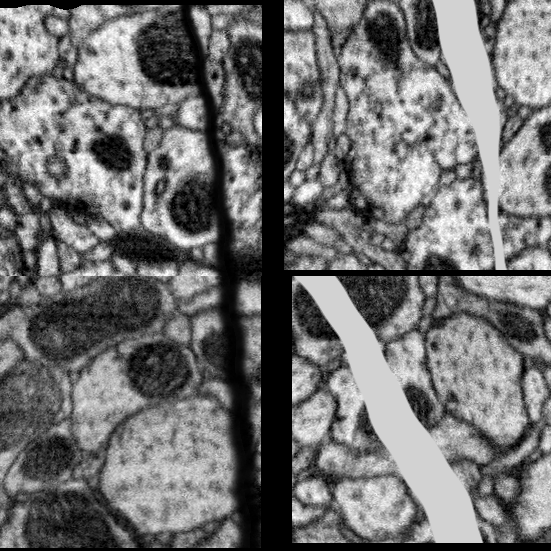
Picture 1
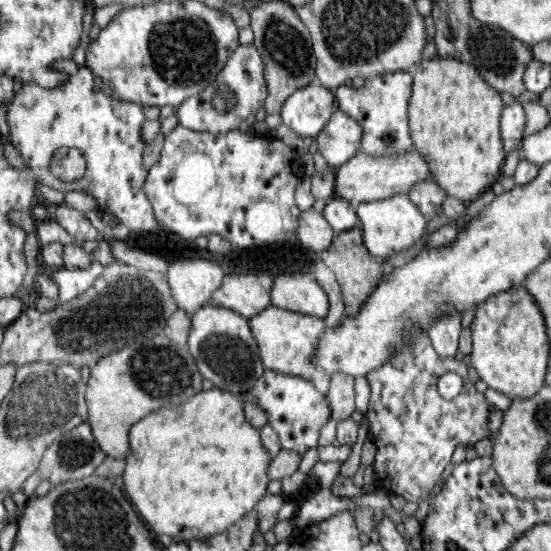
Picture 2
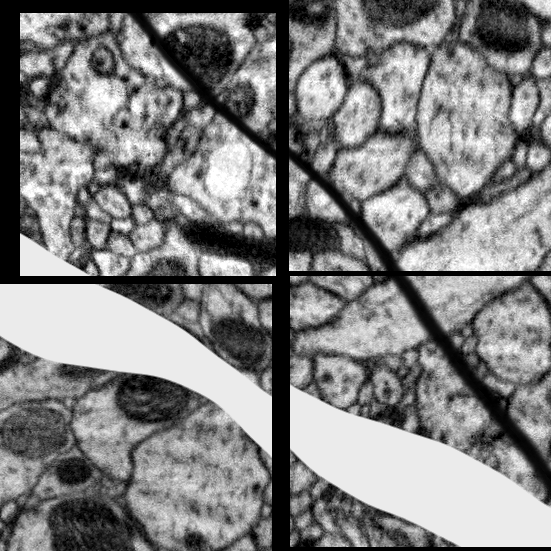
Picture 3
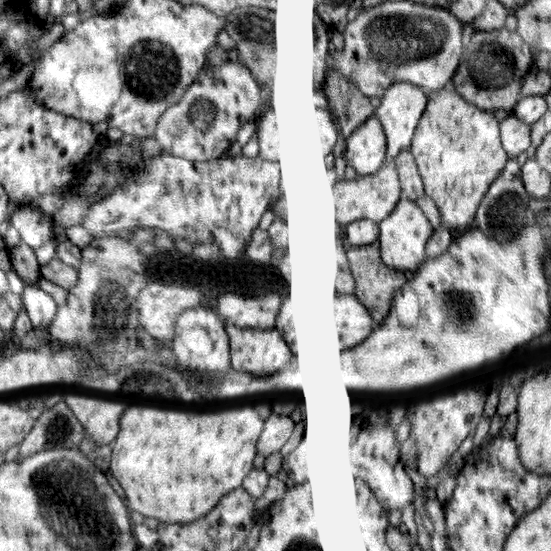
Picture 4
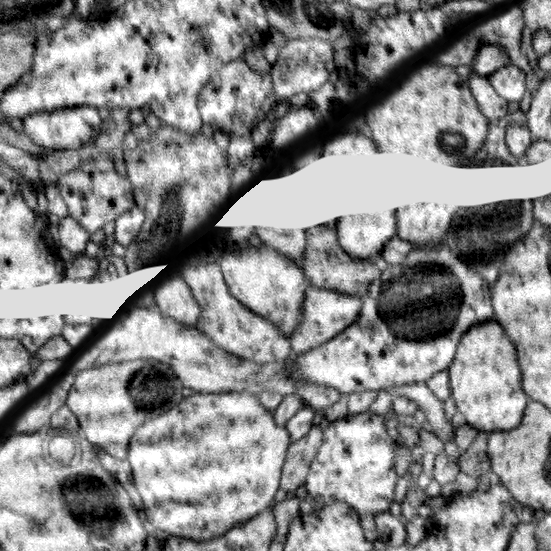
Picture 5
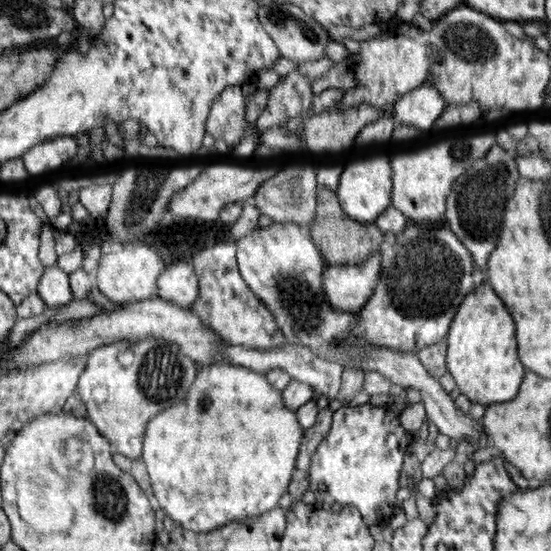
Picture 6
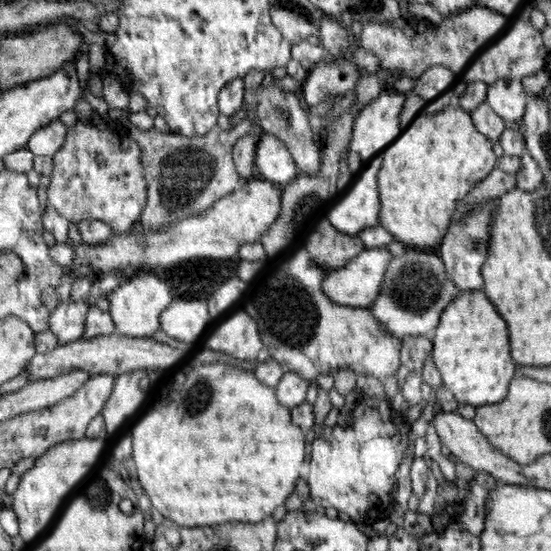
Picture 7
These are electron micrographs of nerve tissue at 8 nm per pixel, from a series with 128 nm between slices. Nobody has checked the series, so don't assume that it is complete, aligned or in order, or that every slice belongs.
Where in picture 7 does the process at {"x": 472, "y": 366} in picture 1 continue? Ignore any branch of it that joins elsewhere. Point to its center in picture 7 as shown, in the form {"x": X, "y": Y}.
{"x": 428, "y": 169}

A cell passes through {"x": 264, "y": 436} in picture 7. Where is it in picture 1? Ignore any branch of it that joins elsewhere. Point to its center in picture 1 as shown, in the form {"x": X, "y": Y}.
{"x": 188, "y": 463}

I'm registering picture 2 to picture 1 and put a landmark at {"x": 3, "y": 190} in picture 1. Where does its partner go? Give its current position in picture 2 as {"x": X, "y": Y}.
{"x": 16, "y": 184}

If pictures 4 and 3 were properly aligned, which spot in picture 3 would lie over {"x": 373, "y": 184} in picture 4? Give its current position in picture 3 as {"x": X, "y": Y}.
{"x": 362, "y": 156}

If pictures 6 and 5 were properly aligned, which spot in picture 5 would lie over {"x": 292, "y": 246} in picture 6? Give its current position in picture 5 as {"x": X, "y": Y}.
{"x": 283, "y": 269}

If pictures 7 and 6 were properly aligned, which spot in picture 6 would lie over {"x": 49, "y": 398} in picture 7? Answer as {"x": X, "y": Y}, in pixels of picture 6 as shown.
{"x": 29, "y": 366}

